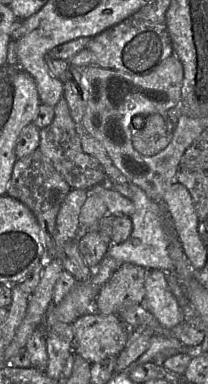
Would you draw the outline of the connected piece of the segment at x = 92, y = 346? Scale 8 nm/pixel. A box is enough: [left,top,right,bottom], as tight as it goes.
[72,313,131,364]

